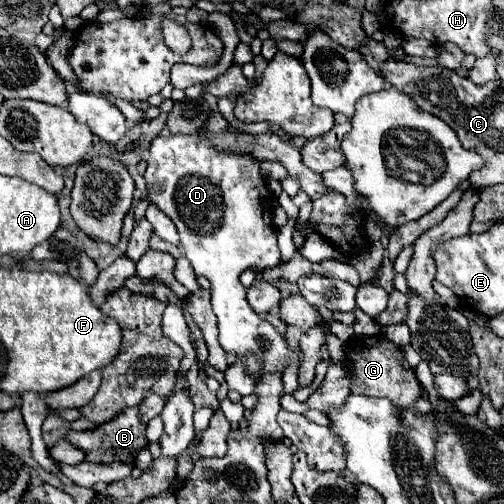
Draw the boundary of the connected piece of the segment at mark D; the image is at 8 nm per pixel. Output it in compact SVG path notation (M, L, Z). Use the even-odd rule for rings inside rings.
M160 134L150 142L150 156L146 168L146 186L148 186L148 200L154 202L178 228L180 246L184 256L190 260L194 272L198 276L206 276L212 282L212 308L218 318L218 342L226 352L236 354L236 362L228 366L226 384L230 390L240 392L242 396L250 396L256 390L256 384L264 380L264 376L272 372L284 374L286 368L292 364L302 364L298 350L290 350L286 338L264 318L260 318L246 302L246 290L240 284L240 274L250 268L266 268L276 266L280 262L280 248L278 248L278 232L270 222L270 192L260 168L260 160L252 160L252 156L236 156L232 152L216 152L212 144L208 144L208 136L204 134ZM248 354L260 360L258 376L248 374L246 358Z

